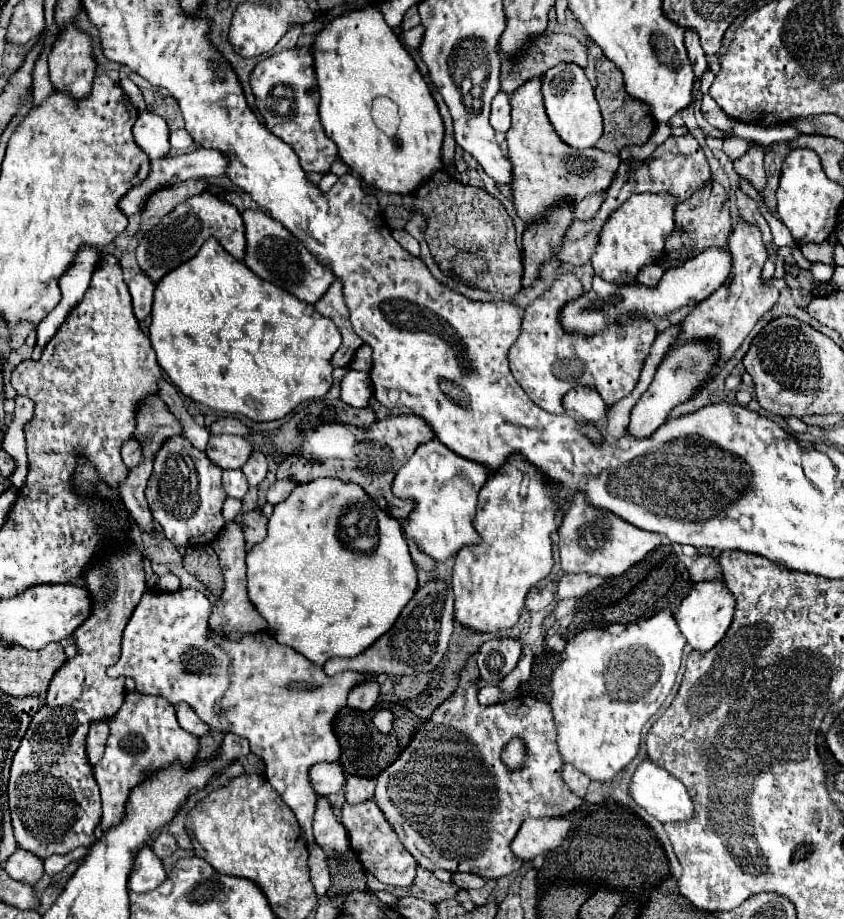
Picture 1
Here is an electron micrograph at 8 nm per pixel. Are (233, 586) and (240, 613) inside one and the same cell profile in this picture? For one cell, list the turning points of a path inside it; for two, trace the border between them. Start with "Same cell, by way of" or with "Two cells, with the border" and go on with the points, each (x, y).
Same cell, by way of (234, 600)

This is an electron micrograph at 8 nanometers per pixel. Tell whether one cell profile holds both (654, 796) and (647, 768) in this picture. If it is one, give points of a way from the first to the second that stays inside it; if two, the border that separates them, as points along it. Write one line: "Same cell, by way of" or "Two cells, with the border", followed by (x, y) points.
Same cell, by way of (646, 784)

